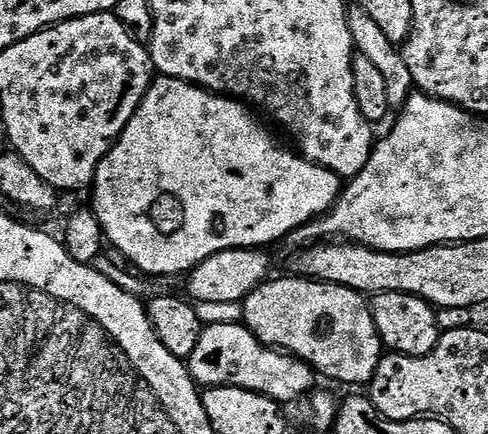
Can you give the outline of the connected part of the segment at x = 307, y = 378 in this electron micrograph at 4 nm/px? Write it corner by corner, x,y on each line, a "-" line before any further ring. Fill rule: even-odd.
239,322
204,326
194,352
186,359
186,369
192,373
193,383
197,387
246,388
281,404
296,402
303,394
311,395
317,389
318,381
318,375
310,363
283,350
263,346
252,331

